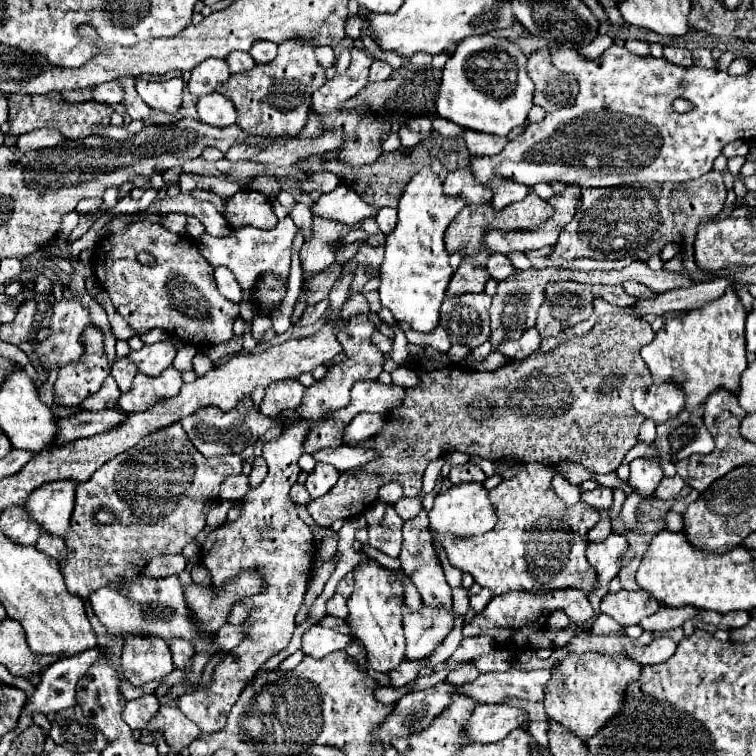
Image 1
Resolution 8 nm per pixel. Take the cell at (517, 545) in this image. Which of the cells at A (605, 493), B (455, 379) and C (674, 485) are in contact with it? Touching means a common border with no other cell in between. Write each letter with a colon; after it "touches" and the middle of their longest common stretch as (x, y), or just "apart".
A: touches (587, 504)
B: touches (539, 462)
C: apart

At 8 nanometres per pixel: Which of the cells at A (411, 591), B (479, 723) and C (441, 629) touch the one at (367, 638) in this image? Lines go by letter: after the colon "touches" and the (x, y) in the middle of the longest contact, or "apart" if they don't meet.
A: touches (401, 584)
B: apart
C: touches (403, 631)

